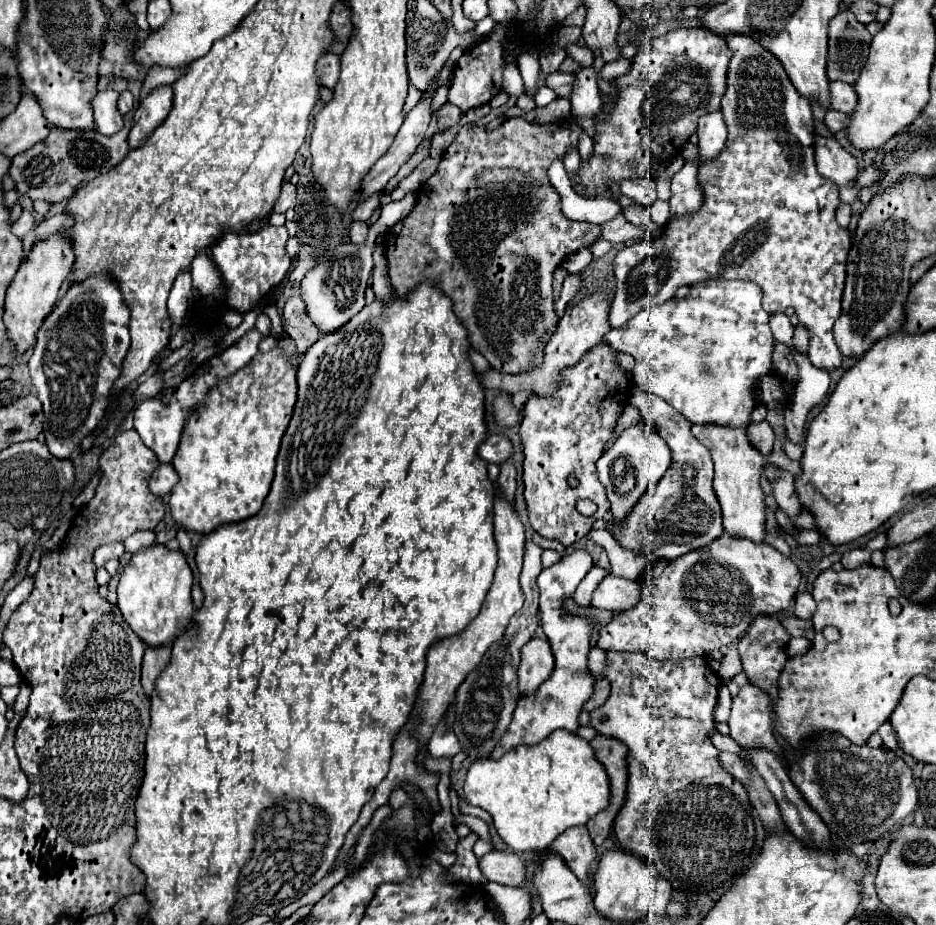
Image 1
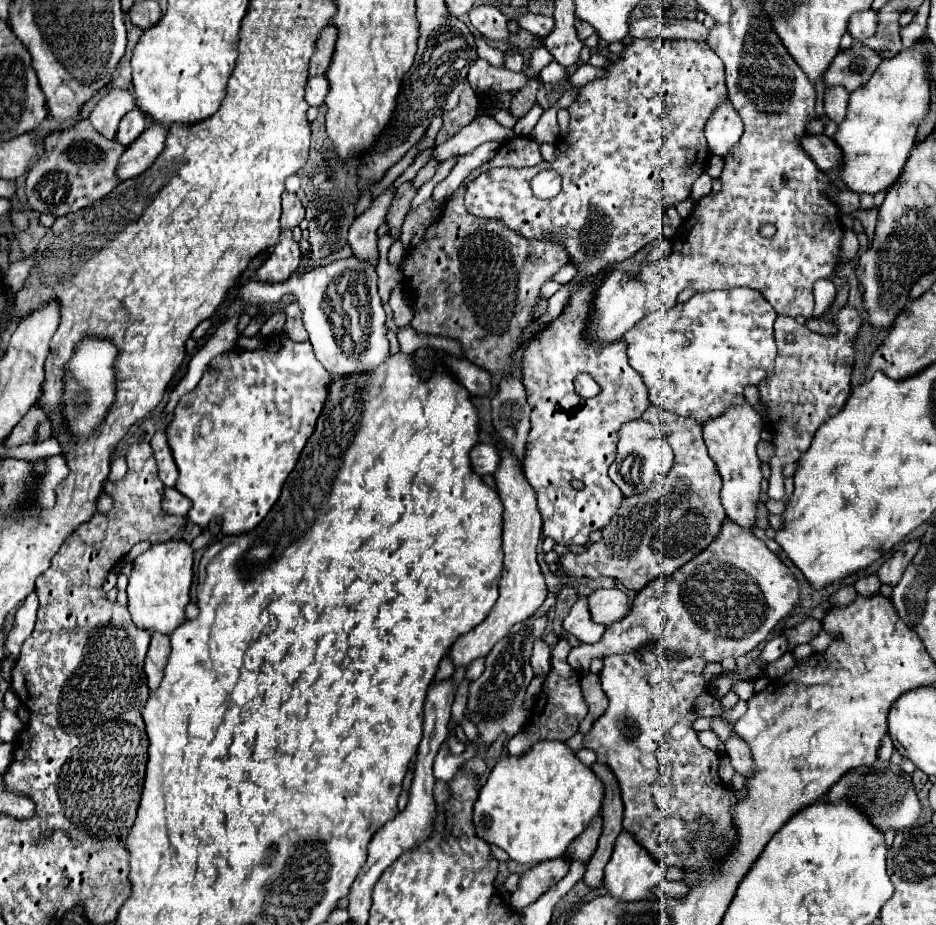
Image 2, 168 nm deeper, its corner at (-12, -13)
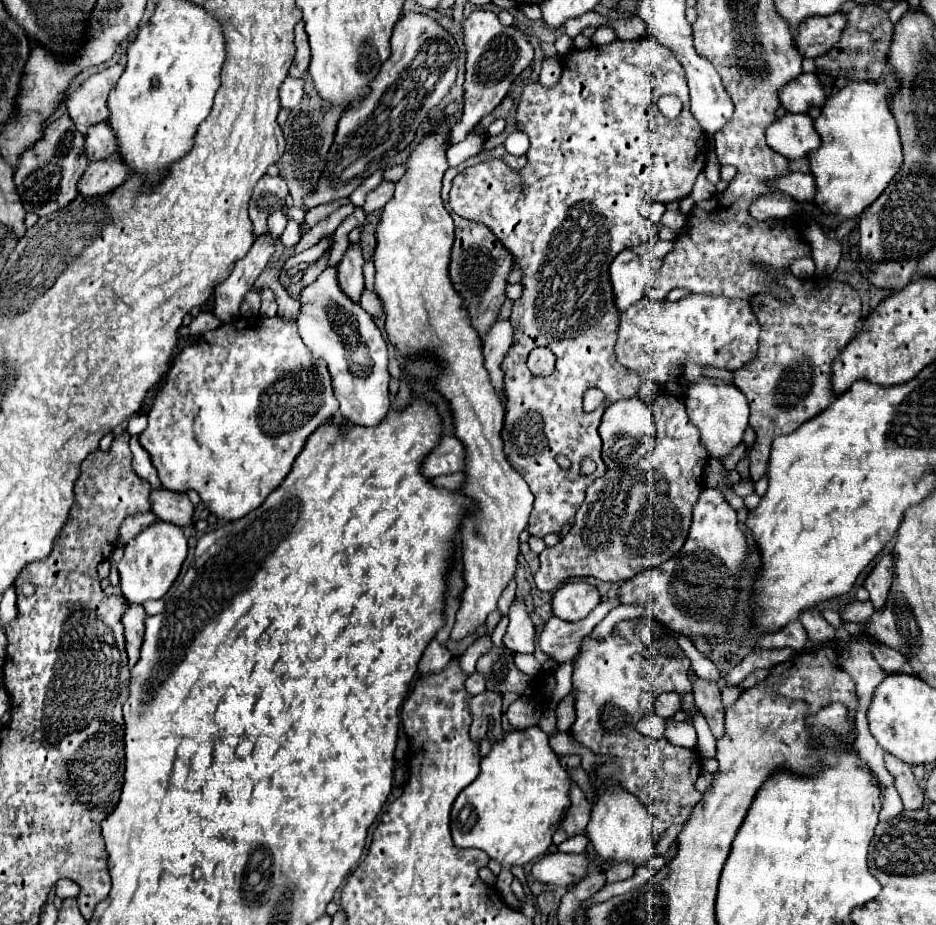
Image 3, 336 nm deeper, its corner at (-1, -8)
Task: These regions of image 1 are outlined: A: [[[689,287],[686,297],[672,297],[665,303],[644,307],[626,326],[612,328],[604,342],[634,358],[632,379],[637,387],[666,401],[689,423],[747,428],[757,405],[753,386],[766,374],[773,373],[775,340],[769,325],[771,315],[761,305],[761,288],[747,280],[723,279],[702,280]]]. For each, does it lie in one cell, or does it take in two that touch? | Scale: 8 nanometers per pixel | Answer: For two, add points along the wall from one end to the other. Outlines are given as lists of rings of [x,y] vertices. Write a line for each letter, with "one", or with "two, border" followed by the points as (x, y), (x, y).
A: one

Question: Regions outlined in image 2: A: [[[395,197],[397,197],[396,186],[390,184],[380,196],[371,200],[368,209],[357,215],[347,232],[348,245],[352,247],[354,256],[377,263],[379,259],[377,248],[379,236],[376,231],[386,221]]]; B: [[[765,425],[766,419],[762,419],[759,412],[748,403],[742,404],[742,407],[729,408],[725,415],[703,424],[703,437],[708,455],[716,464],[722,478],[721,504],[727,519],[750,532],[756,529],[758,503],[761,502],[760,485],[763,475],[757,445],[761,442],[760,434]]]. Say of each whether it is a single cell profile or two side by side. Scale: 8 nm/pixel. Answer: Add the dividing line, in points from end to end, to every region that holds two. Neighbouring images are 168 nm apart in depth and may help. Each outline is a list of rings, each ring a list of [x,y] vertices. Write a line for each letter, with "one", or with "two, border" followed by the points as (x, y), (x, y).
A: one
B: one

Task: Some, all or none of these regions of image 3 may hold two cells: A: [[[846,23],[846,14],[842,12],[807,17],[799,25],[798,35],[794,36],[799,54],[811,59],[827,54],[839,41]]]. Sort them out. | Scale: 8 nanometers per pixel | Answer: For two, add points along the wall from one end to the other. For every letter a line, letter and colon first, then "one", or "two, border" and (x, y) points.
A: one

